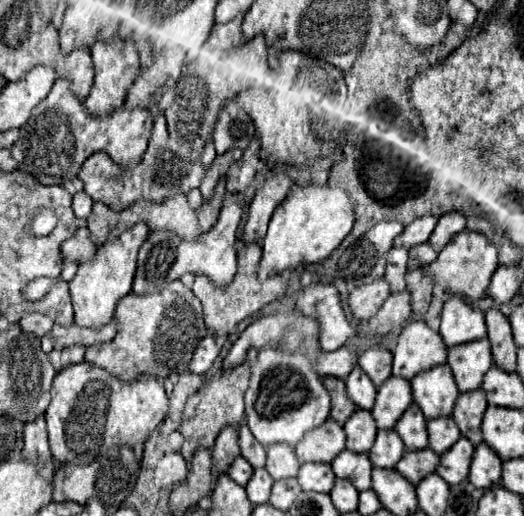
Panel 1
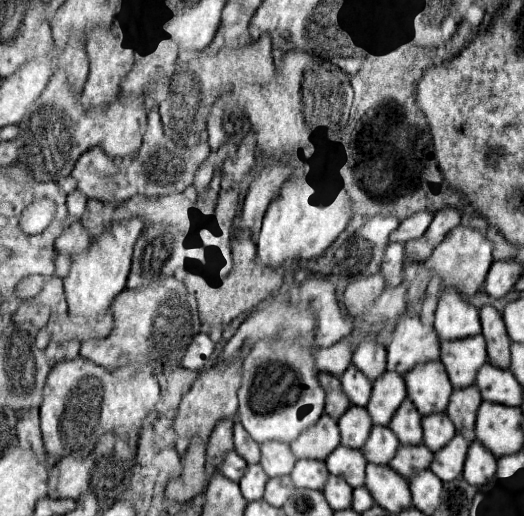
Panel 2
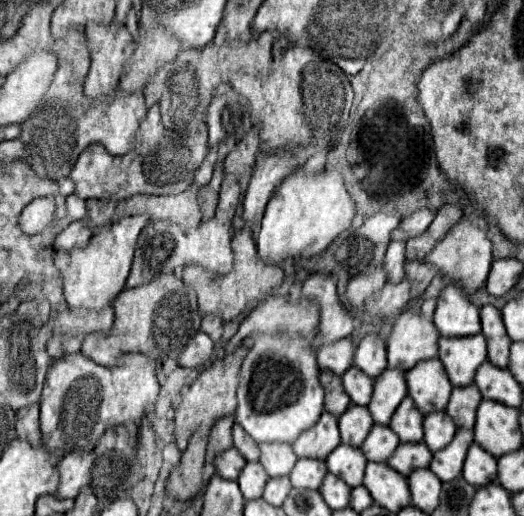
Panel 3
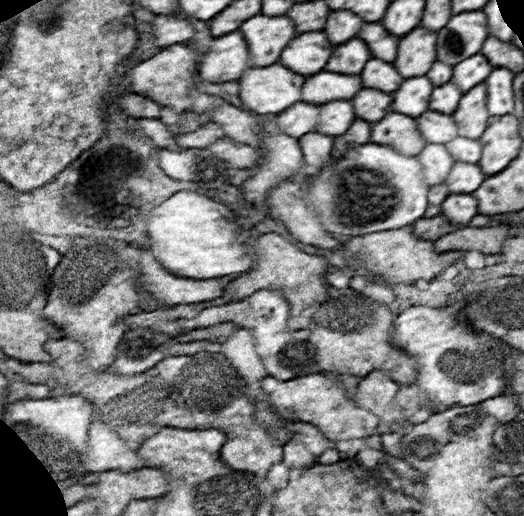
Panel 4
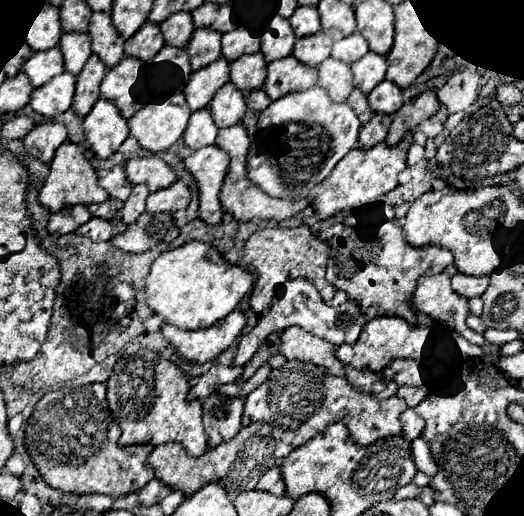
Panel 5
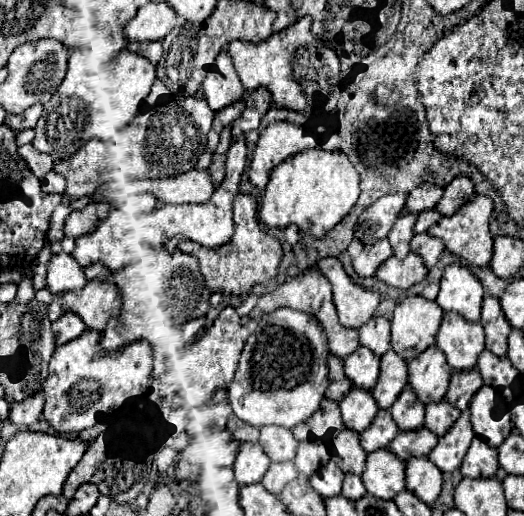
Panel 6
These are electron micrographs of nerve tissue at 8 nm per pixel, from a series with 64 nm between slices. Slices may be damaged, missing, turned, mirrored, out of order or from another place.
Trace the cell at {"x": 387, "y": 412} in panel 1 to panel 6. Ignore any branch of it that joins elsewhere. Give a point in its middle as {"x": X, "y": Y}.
{"x": 394, "y": 369}

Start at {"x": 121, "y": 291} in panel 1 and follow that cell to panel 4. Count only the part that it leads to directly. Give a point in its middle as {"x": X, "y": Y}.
{"x": 313, "y": 397}

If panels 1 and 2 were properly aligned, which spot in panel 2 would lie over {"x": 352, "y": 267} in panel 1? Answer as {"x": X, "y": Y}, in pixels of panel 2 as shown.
{"x": 346, "y": 264}

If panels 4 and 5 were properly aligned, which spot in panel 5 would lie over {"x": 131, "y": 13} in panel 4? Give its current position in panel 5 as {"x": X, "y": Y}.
{"x": 6, "y": 149}

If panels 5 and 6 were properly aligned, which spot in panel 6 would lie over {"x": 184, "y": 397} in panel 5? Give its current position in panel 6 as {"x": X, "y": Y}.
{"x": 268, "y": 93}

